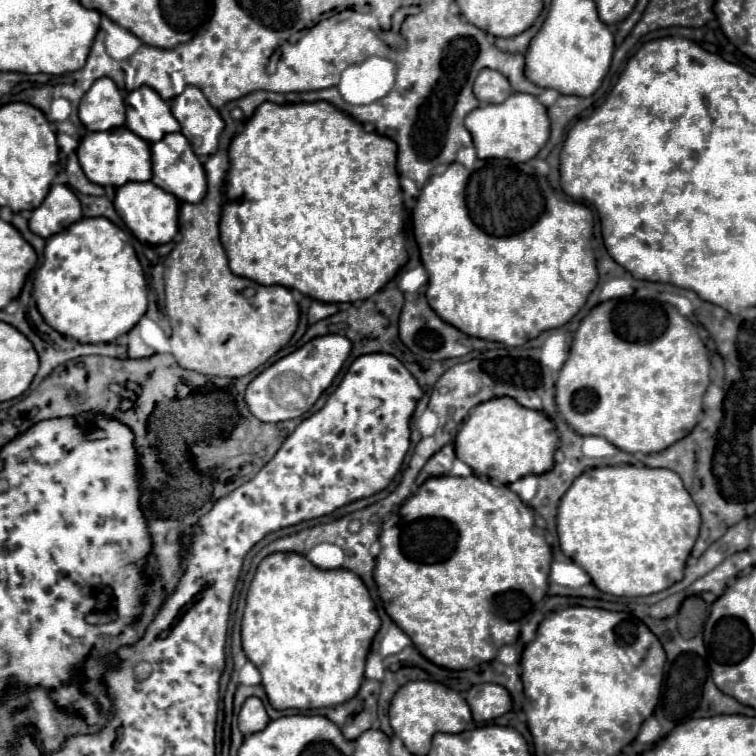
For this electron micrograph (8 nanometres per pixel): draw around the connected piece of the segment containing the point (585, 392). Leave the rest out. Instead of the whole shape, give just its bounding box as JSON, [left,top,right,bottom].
[556,300,710,452]

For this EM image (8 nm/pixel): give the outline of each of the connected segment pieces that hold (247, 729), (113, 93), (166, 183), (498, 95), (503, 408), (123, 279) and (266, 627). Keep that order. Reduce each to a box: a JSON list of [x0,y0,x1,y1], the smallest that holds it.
[[238,696,270,734],[78,78,124,132],[152,132,206,202],[474,68,512,104],[456,396,560,484],[32,218,146,342],[242,554,380,710]]

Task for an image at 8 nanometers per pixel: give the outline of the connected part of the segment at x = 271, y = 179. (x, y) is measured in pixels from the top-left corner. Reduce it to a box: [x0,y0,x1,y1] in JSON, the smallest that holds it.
[220,102,408,302]

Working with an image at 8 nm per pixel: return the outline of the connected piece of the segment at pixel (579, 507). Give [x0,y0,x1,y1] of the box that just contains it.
[558,466,700,596]

